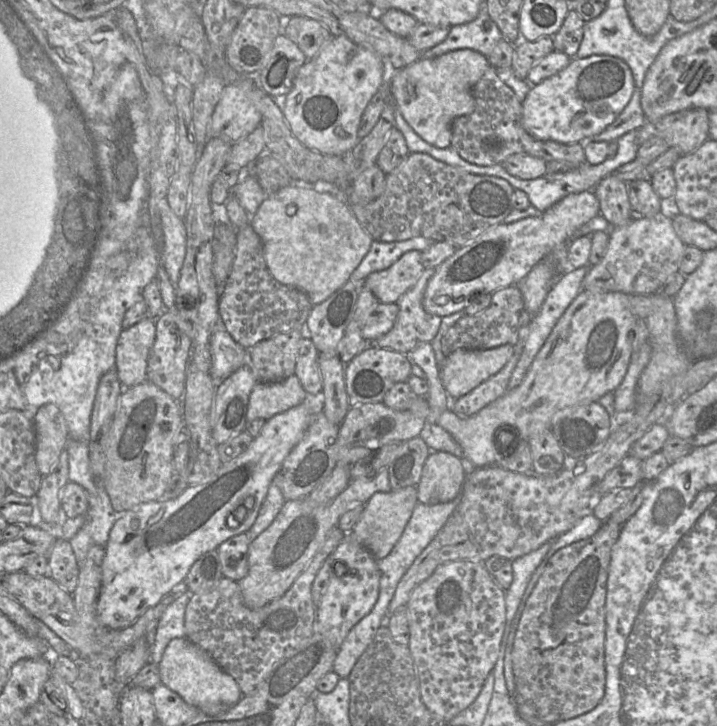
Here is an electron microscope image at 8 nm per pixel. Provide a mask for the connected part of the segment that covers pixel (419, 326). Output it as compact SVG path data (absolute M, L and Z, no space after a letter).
M435 268L424 269L415 285L399 297L395 302L398 305L399 312L393 328L385 335L368 341L368 348L384 348L406 354L418 345L432 341L439 330L442 317L427 313L423 308L422 301L428 281L434 272Z

